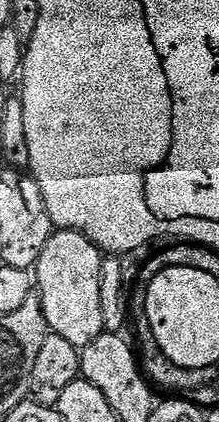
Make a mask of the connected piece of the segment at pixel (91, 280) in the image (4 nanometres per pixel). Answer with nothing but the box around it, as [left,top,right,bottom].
[36,229,106,346]

